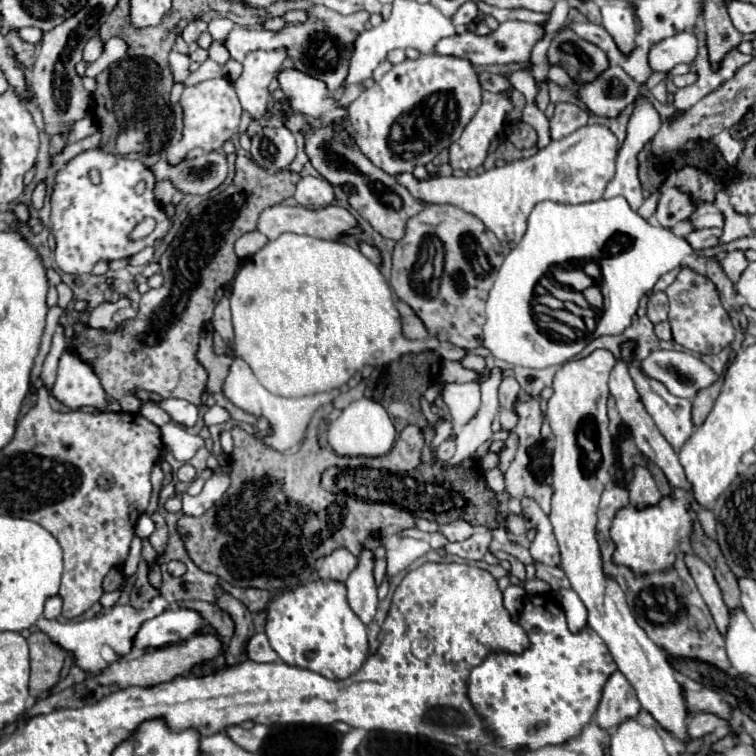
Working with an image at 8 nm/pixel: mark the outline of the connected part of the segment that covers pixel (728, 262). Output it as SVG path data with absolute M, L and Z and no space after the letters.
M734 250L734 252L726 254L726 258L720 262L720 266L726 272L726 276L736 284L740 274L746 270L748 262L746 262L746 258L744 258L744 254L740 250Z

